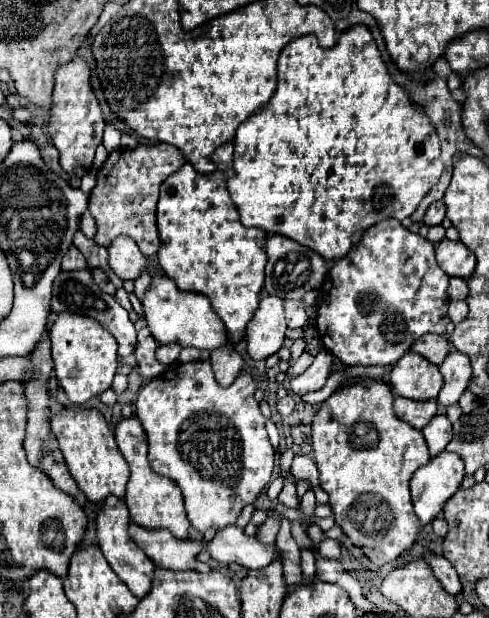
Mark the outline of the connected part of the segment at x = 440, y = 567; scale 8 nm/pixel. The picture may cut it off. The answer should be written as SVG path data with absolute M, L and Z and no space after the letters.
M426 552L426 556L424 556L424 558L426 558L426 562L430 562L430 566L432 566L432 570L434 570L436 578L440 580L442 588L444 588L448 594L456 596L456 594L460 594L460 592L462 592L460 578L458 578L458 574L456 574L454 566L452 566L446 558L436 556L436 554L432 554L432 552Z

